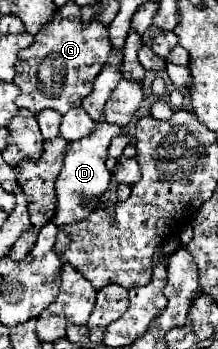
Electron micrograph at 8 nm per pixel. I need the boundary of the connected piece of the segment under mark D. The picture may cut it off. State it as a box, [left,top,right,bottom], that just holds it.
[52,122,122,226]

